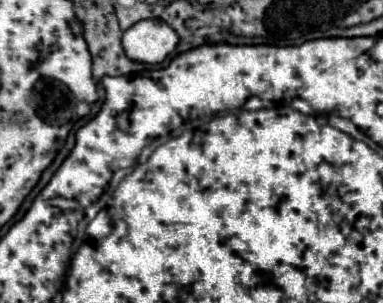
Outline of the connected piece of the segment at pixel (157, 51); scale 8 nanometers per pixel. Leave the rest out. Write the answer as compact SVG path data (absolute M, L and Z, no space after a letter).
M162 20L136 22L122 36L124 52L134 62L160 64L176 48L178 34Z

